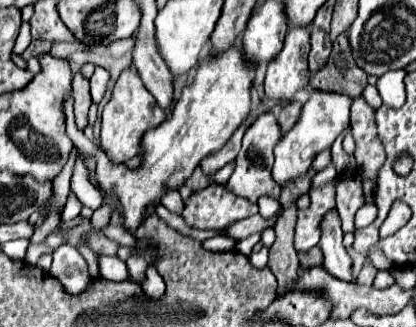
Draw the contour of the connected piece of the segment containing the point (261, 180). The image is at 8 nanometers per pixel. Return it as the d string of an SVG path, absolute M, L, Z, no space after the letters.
M265 112L265 114L257 116L257 120L247 128L247 132L243 136L243 146L237 154L235 170L229 178L229 182L225 184L229 192L233 192L235 196L243 196L249 202L257 202L261 196L271 196L271 198L279 200L281 186L271 178L271 166L273 166L273 148L281 136L283 136L283 132L281 132L281 126L279 126L275 114Z

